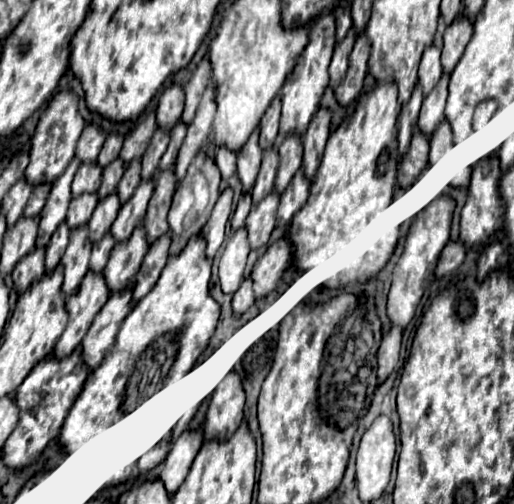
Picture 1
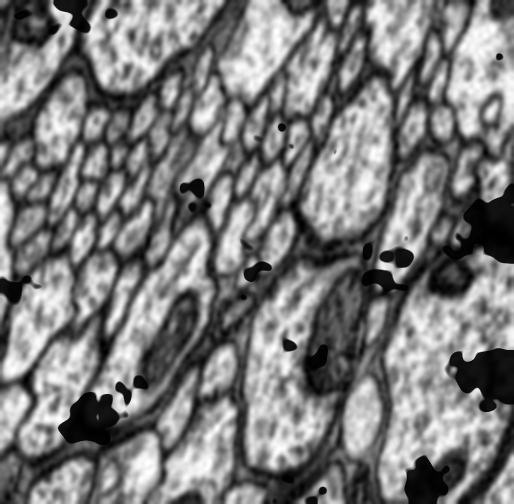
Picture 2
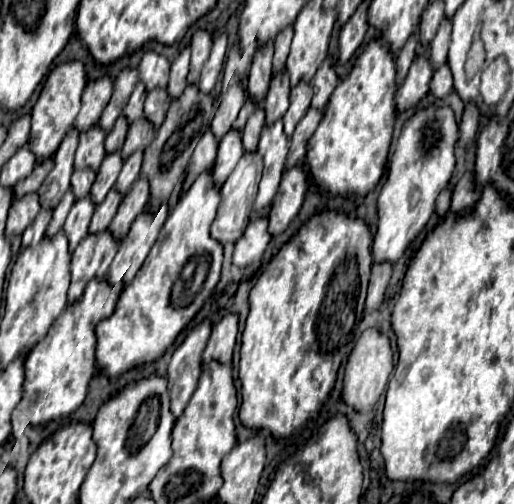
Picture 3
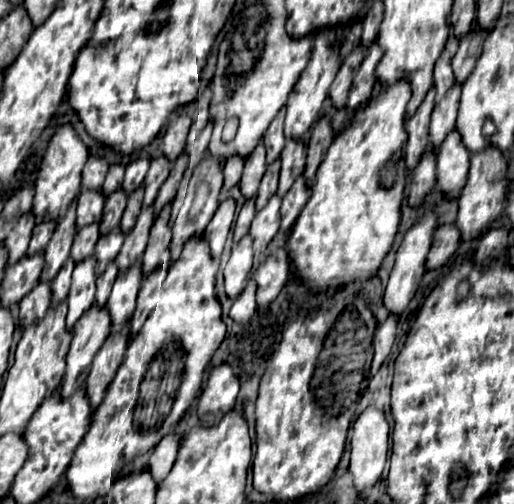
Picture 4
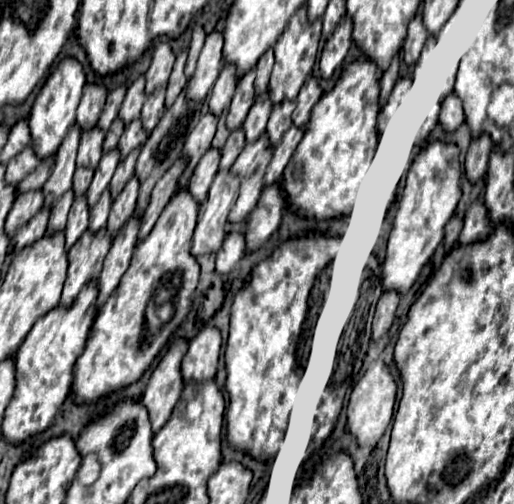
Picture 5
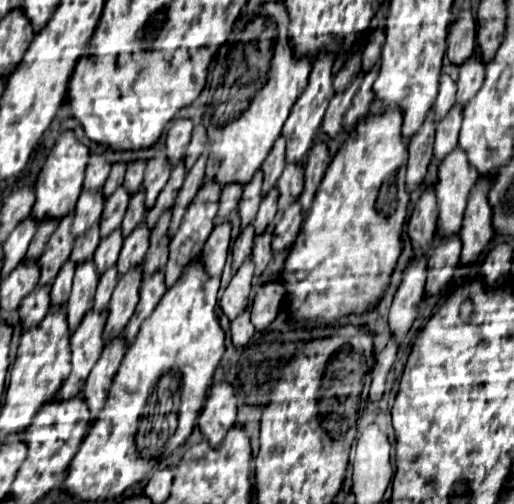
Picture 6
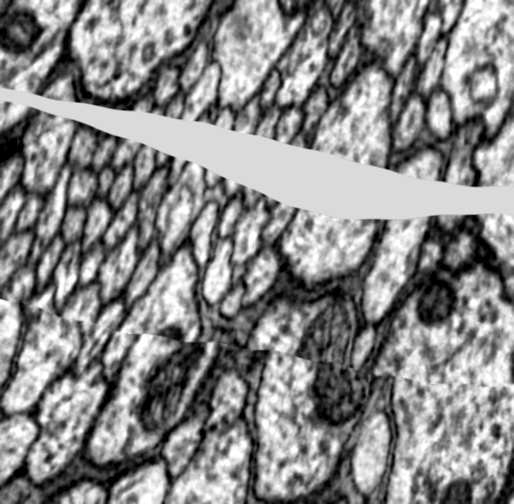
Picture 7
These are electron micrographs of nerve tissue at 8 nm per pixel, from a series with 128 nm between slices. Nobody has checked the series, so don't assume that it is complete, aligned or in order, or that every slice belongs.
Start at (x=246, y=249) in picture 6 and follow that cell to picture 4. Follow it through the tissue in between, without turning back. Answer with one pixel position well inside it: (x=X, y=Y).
(x=245, y=218)

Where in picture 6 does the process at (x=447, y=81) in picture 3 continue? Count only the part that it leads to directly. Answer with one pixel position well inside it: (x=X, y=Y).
(x=457, y=178)

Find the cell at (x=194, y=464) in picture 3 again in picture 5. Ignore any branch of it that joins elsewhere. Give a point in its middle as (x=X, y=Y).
(x=188, y=450)

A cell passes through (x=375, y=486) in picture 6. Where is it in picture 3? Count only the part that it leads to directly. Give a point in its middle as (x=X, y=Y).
(x=365, y=377)

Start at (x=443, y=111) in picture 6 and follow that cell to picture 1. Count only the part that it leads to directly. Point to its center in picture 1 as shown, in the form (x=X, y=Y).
(x=430, y=70)

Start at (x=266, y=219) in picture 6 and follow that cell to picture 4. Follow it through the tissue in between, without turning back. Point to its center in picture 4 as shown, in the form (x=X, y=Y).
(x=269, y=183)

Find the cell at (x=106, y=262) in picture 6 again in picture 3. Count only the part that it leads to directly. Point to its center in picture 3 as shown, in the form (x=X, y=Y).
(x=109, y=172)

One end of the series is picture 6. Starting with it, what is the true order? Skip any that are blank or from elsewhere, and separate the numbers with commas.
6, 4, 1, 7, 2, 5, 3

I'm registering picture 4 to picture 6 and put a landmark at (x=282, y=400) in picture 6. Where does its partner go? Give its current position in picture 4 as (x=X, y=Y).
(x=283, y=389)

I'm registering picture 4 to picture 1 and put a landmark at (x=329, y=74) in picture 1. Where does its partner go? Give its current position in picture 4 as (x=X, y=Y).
(x=335, y=69)

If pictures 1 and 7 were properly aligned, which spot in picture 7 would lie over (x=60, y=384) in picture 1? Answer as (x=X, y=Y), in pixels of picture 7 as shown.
(x=78, y=412)

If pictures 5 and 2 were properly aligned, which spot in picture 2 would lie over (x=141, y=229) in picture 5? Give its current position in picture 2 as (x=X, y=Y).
(x=156, y=236)

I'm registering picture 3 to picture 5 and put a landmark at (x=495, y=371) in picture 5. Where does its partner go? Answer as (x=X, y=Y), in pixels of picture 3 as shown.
(x=487, y=353)

